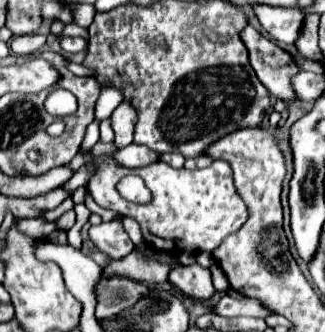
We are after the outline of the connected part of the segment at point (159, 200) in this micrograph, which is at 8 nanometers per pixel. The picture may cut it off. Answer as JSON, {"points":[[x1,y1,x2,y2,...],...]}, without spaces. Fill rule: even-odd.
{"points":[[101,155,95,157,95,161,99,163,99,171,93,175,93,179,87,185,93,201,125,217,133,217,143,231,145,243,153,249,171,251,171,253,175,251,211,253,215,247,221,245,225,237,237,233,247,221,247,205,235,191,233,173,225,161,213,161,209,167,199,171,173,169,163,161,151,163,141,169,127,169,127,167,117,167,113,163,113,155],[129,173,143,177,145,187,151,191,149,203,145,205,131,203,119,195,117,183]]}

